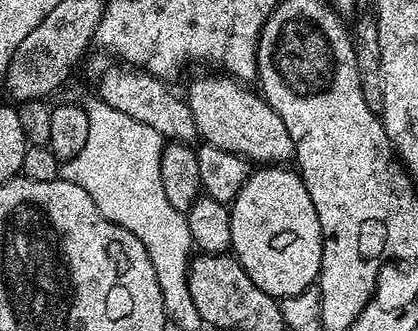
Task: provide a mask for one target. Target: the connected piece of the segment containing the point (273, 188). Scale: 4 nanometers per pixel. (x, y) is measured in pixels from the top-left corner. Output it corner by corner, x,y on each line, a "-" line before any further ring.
263,165
252,170
241,193
229,206
231,251
257,289
265,289
265,293
282,301
318,280
323,230
298,170
283,165

